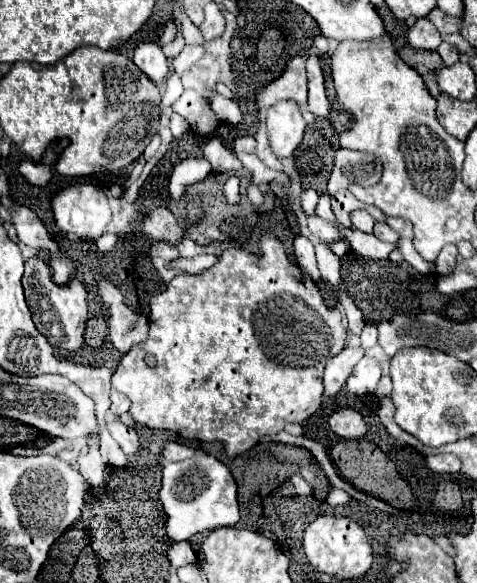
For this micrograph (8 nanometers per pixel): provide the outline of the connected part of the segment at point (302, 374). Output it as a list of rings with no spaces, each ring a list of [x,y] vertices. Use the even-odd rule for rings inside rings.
[[[269,232],[263,234],[260,238],[259,248],[261,256],[253,256],[243,249],[233,247],[226,248],[221,252],[219,260],[207,268],[201,274],[179,274],[175,276],[167,288],[159,294],[155,294],[151,298],[151,314],[149,314],[149,336],[145,342],[133,346],[121,360],[119,366],[113,374],[113,382],[111,382],[111,394],[109,394],[109,404],[105,408],[99,410],[97,402],[95,402],[95,414],[97,414],[97,424],[99,424],[99,432],[89,436],[80,437],[80,445],[88,445],[86,448],[92,453],[92,486],[99,486],[104,482],[103,473],[108,463],[116,468],[124,468],[128,465],[129,458],[133,457],[140,450],[140,441],[138,436],[138,423],[149,428],[157,428],[157,430],[171,430],[177,432],[179,436],[187,438],[187,440],[201,440],[201,442],[223,442],[227,454],[233,458],[249,448],[253,448],[259,438],[267,436],[267,434],[277,434],[283,430],[285,424],[289,422],[303,422],[309,416],[313,416],[323,400],[323,370],[329,358],[333,358],[335,354],[339,354],[345,348],[345,340],[347,340],[347,330],[341,324],[341,312],[337,308],[327,308],[317,284],[311,280],[311,276],[307,272],[303,272],[297,264],[293,264],[281,242],[277,238],[273,238]],[[151,354],[157,360],[155,368],[149,368],[145,364],[145,356]]]

